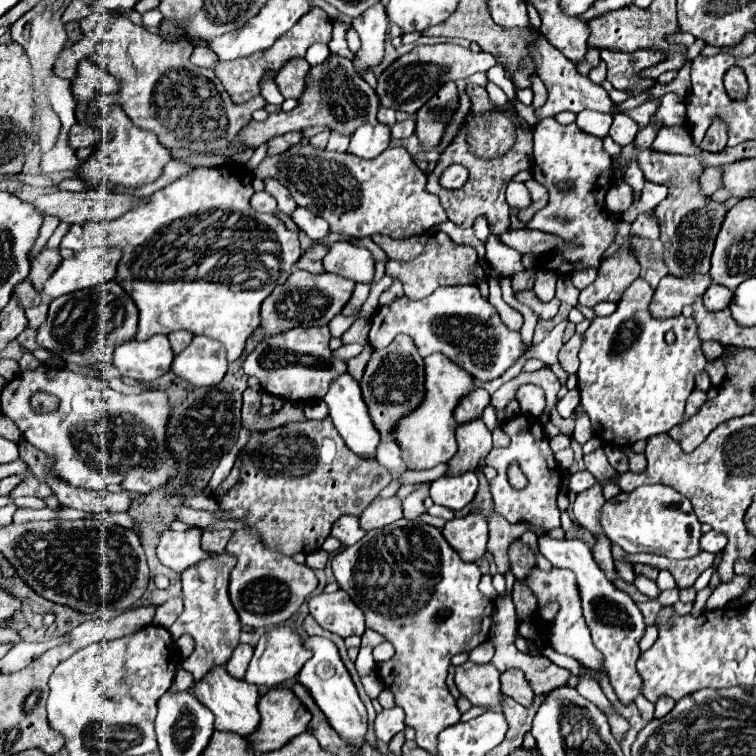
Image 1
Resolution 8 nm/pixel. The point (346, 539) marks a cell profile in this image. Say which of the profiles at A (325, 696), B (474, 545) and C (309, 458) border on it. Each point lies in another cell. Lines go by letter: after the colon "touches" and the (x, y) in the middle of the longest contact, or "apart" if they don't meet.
A: apart
B: apart
C: touches (339, 517)

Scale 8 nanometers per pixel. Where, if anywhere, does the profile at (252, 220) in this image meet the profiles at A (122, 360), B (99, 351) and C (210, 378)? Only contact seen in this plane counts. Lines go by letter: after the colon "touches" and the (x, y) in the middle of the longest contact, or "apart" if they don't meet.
A: touches (150, 337)
B: touches (132, 301)
C: touches (216, 341)

